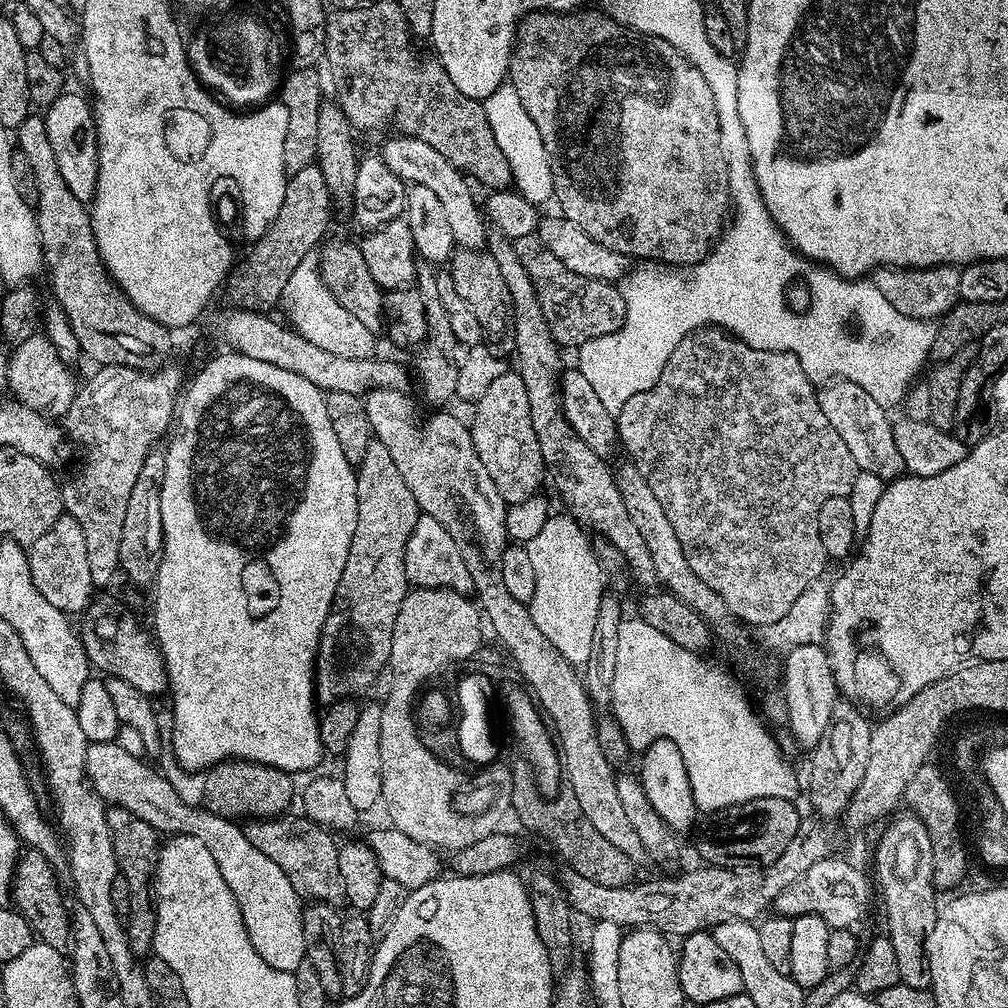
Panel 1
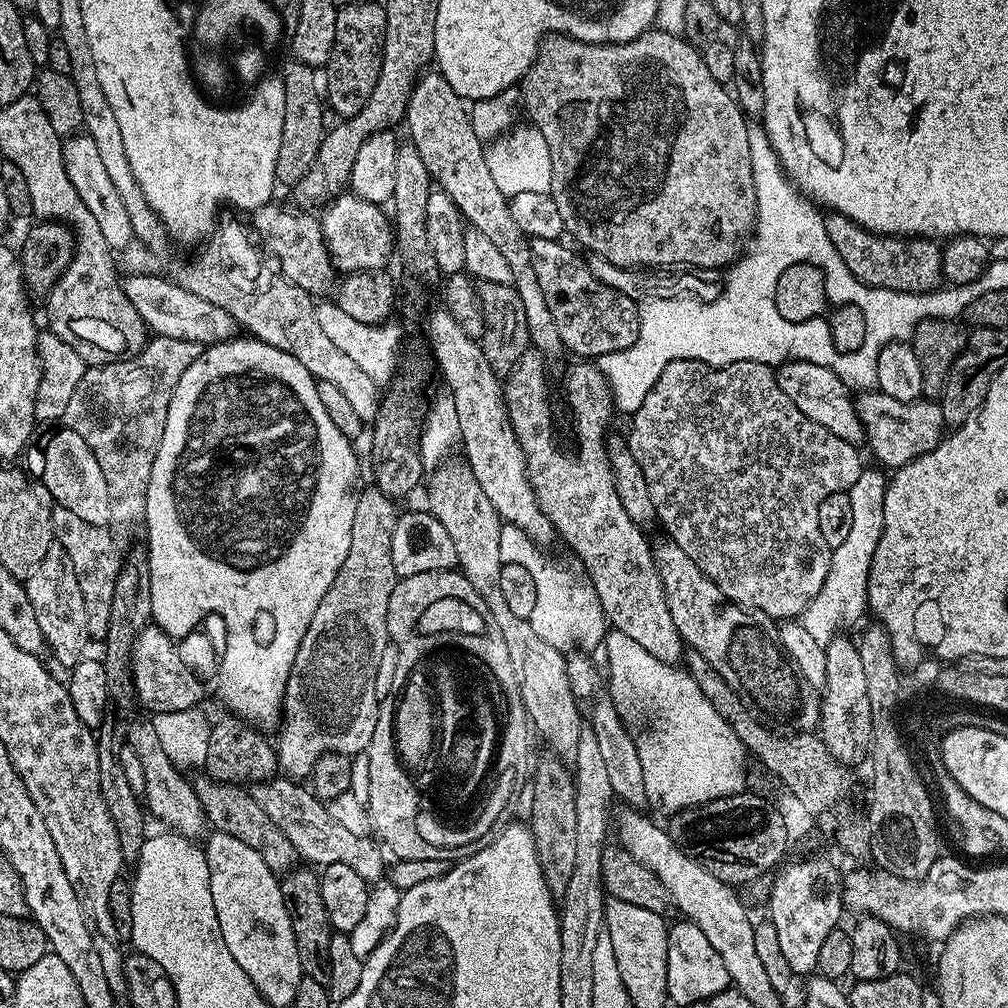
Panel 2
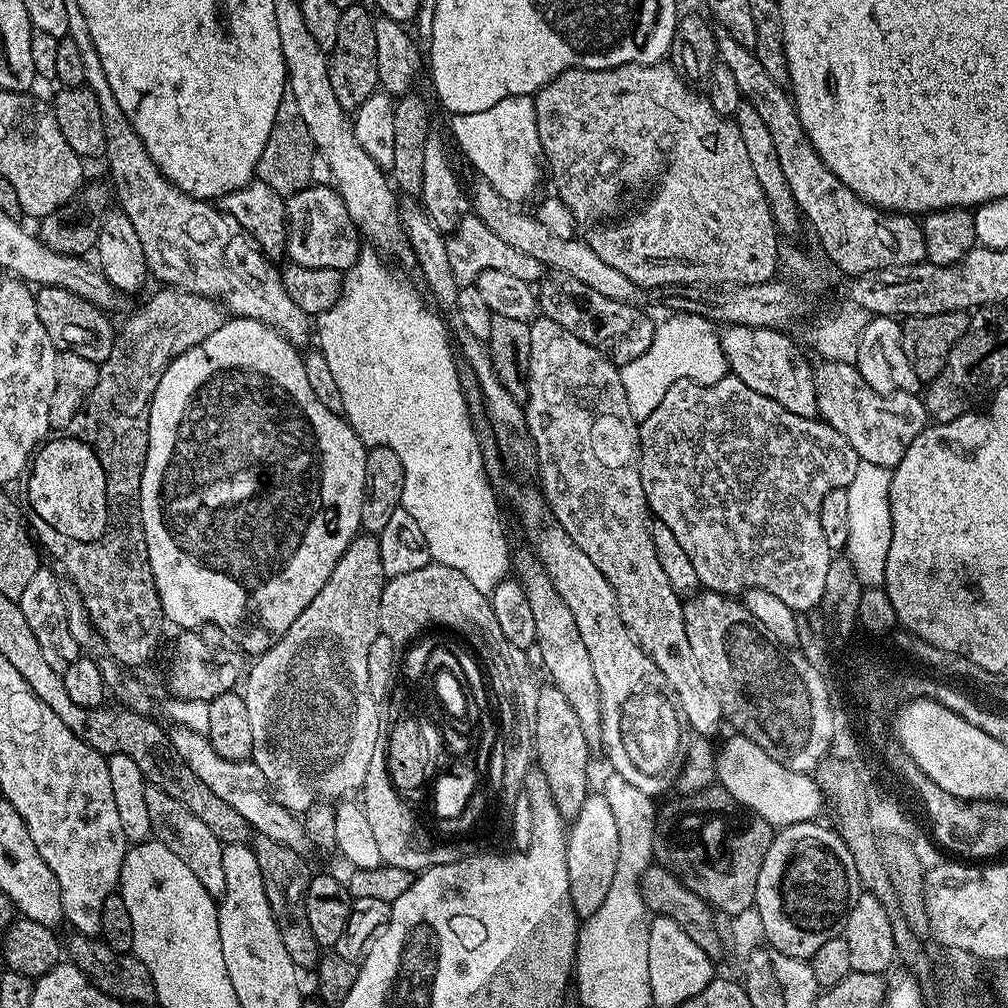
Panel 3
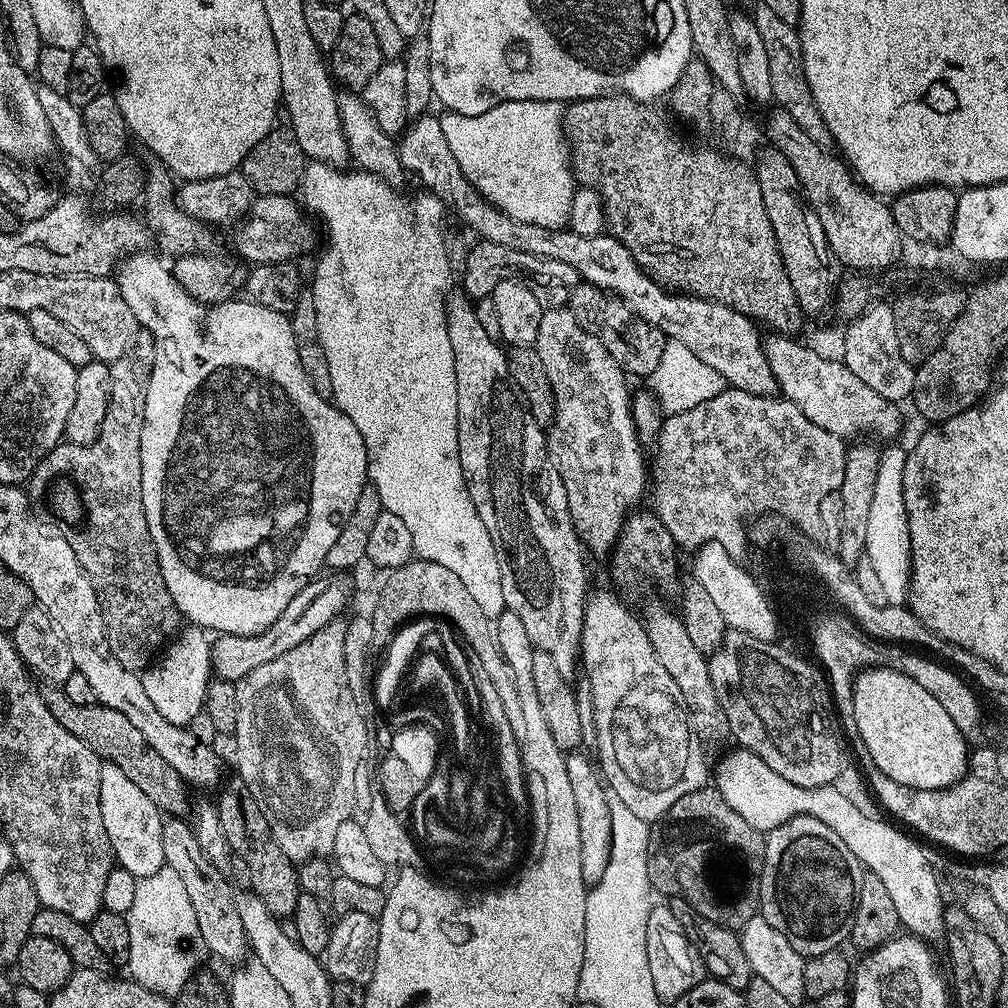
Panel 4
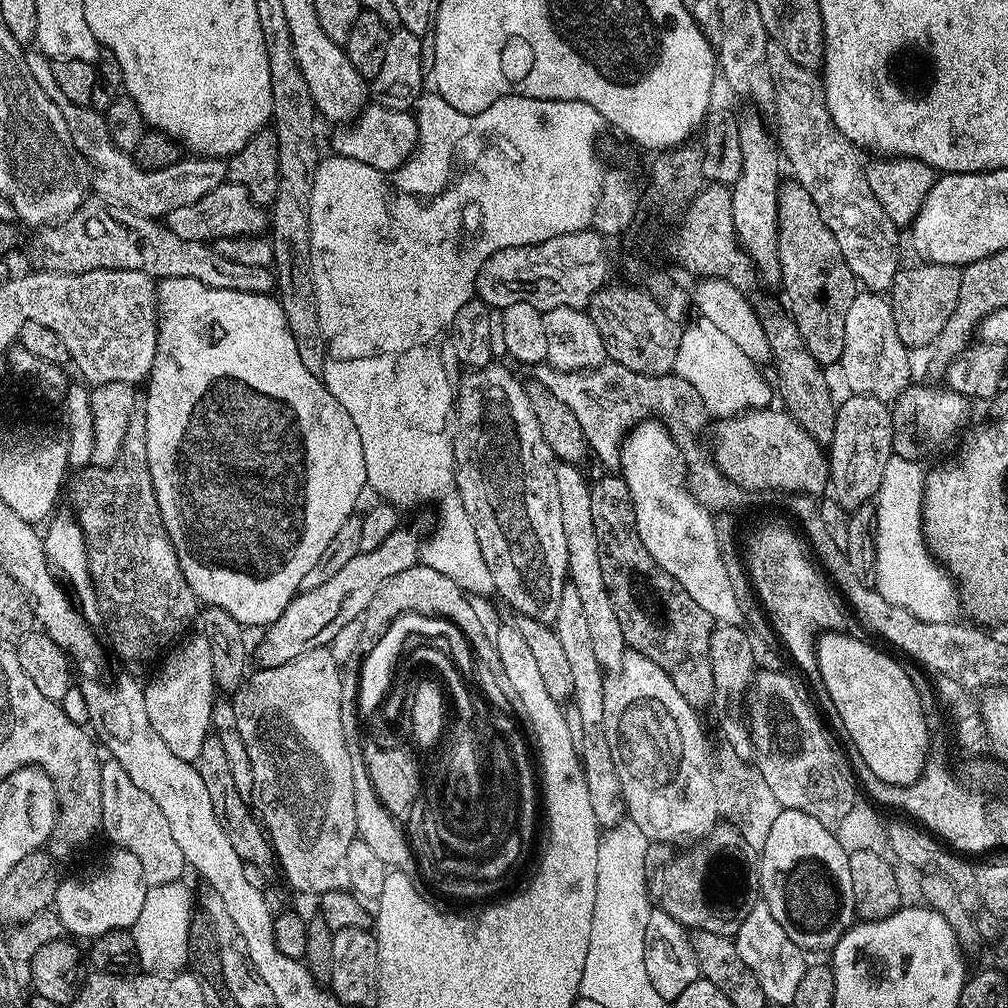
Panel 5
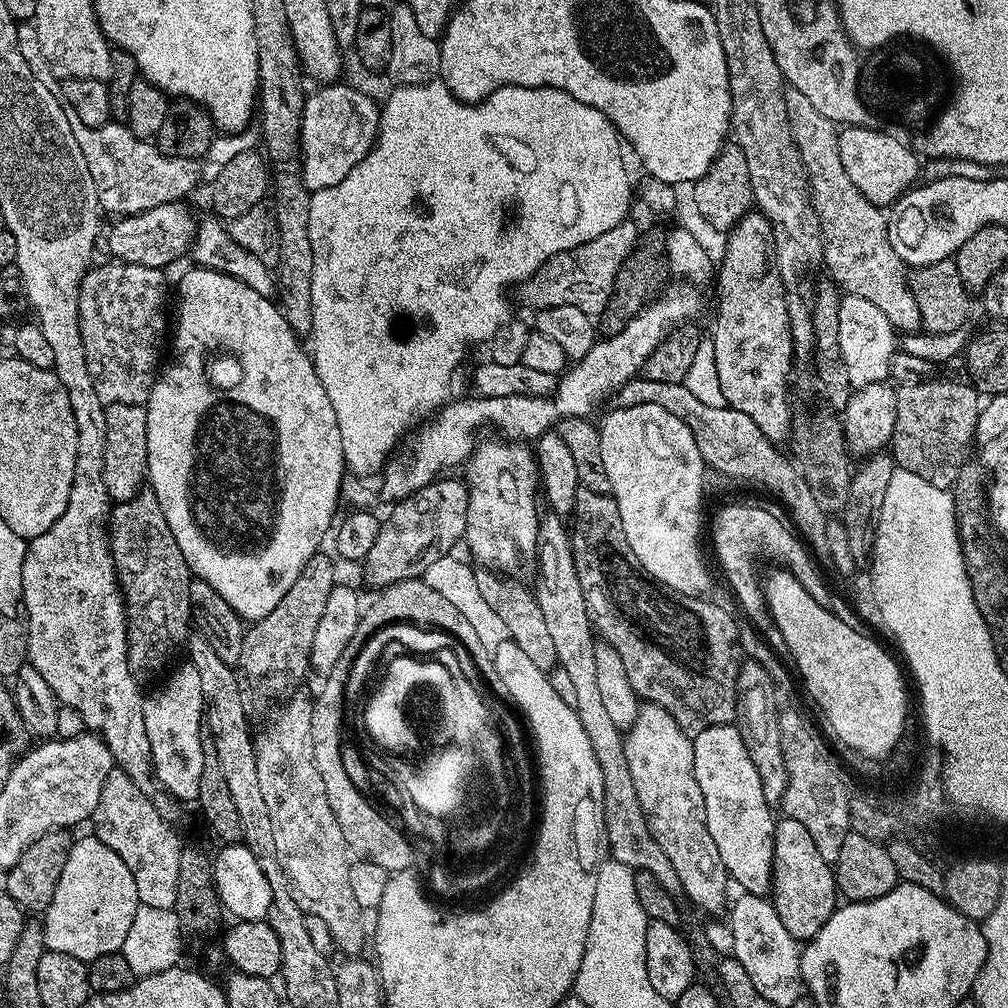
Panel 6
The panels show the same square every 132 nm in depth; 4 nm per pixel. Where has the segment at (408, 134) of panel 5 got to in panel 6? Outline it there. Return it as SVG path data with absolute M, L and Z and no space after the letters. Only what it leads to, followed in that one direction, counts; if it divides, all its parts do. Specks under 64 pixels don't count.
M333 82L317 87L317 92L307 93L304 102L299 155L304 156L302 179L309 193L342 182L342 178L366 158L380 132L381 105L375 104L362 89L344 83Z

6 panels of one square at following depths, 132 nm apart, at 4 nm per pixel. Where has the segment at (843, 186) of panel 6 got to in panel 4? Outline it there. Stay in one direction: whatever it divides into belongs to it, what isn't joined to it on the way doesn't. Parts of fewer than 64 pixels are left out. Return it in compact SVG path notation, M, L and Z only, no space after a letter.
M763 2L757 3L754 19L758 26L758 35L761 36L766 49L766 58L770 61L770 86L773 101L782 111L790 114L790 118L794 118L794 122L815 144L823 145L829 139L828 127L814 102L814 94L810 94L810 82L806 82L799 31L793 25L782 22L782 18L778 18L778 14L774 14L774 10L770 10L770 6L766 6Z

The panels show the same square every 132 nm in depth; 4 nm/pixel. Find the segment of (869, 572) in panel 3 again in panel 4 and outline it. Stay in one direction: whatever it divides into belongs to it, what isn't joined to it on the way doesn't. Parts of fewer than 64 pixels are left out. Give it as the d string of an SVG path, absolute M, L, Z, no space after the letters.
M903 447L887 448L880 453L874 478L874 498L870 498L870 519L866 525L864 555L868 556L874 566L879 582L889 598L889 604L903 605L908 595L908 580L912 576L910 530L902 494L902 470L906 466L908 454Z

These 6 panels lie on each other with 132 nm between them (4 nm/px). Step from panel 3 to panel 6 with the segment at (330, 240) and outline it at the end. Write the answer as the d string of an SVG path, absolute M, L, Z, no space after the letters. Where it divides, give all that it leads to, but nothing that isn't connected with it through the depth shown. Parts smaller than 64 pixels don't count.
M183 203L163 204L154 206L150 210L140 212L136 216L121 216L115 222L116 225L108 232L108 252L109 257L115 258L122 264L141 264L161 270L167 269L167 264L172 264L180 255L187 253L192 247L192 237L196 235L197 217L192 217L184 209Z

